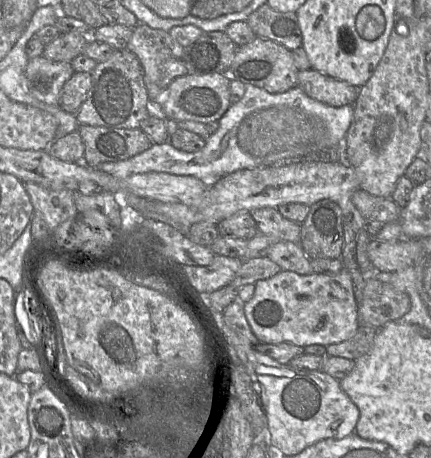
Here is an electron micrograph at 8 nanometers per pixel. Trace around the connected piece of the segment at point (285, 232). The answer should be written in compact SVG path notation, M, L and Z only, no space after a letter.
M258 208L250 211L258 231L282 241L299 243L301 224L283 217L276 208Z

